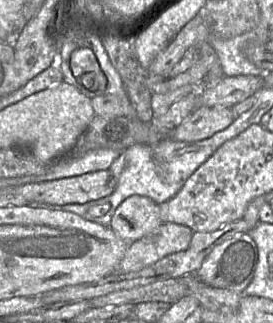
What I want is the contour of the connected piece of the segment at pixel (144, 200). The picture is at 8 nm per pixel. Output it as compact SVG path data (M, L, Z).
M130 196L115 209L110 224L121 239L132 243L153 234L163 224L160 205L144 196Z

